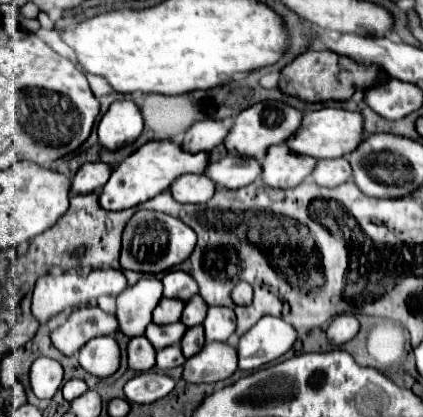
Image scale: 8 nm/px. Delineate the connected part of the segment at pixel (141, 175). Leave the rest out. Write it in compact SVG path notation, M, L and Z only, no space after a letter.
M169 139L149 141L143 147L139 147L133 155L129 155L119 167L115 167L111 179L99 193L99 203L103 209L109 211L135 207L169 189L171 181L175 181L177 177L185 173L203 173L207 165L209 165L209 153L187 153L179 143L173 143Z

